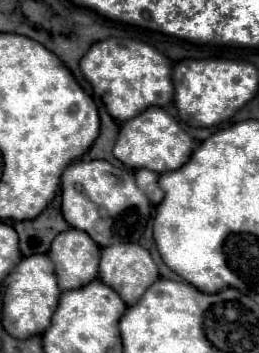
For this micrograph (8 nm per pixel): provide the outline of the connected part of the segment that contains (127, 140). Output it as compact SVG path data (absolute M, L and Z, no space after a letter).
M149 107L121 125L113 155L131 169L151 169L161 175L183 167L189 161L193 147L193 139L179 127L179 123L169 113L165 113L161 107Z

